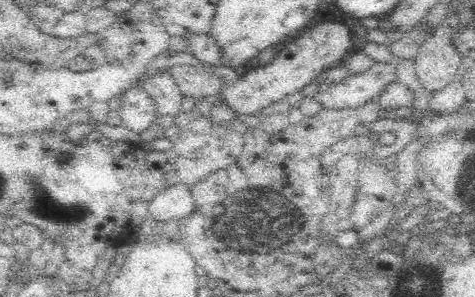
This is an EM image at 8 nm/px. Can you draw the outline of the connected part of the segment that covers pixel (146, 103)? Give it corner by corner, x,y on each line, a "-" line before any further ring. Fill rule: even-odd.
138,85
128,90
124,99
121,99
120,107
117,108
124,125
134,133
148,130
154,117
158,119
152,98
142,89
142,86

